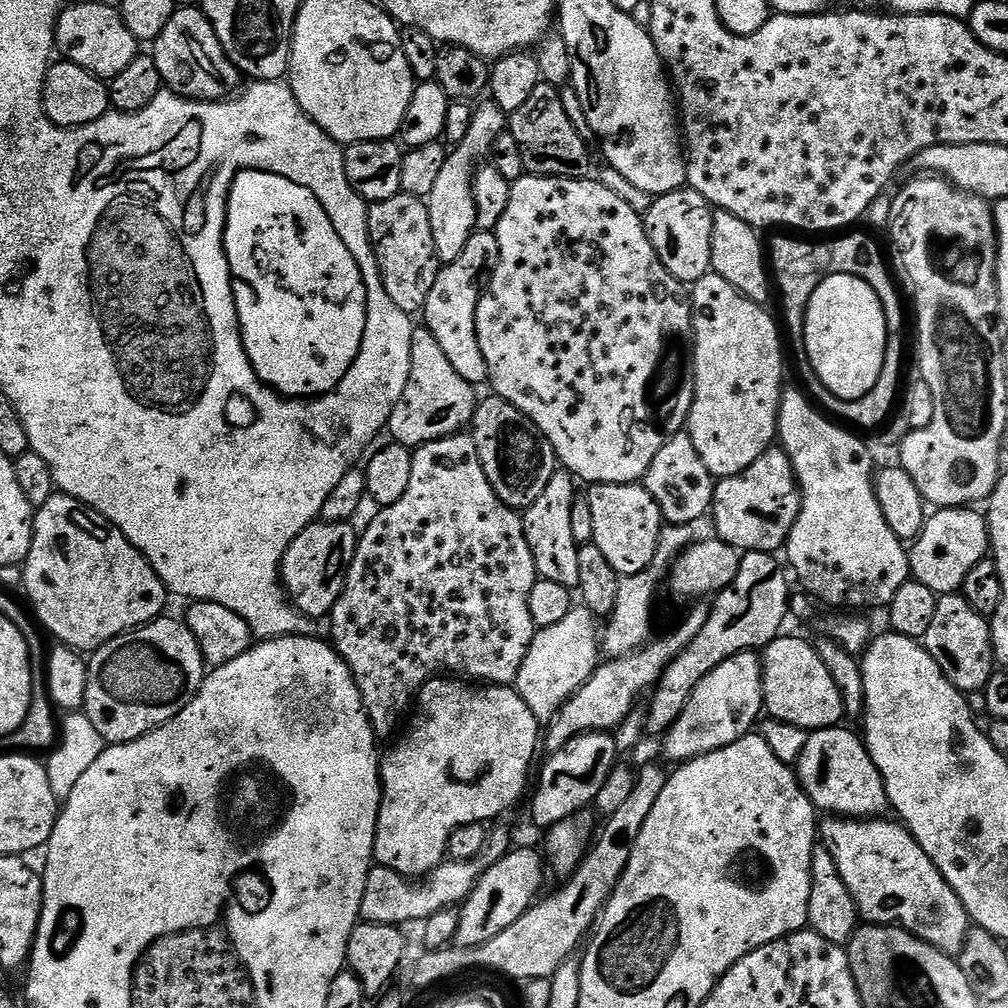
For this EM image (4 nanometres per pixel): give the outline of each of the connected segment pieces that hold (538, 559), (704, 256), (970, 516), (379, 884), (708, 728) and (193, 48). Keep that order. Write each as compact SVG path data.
M558 470L550 478L550 486L542 490L542 498L538 498L538 502L531 504L522 516L524 533L530 542L530 550L534 554L537 573L543 579L558 582L569 590L576 590L580 587L578 568L580 544L572 525L572 511L578 499L576 487L578 484L571 472Z
M685 186L678 192L657 196L650 210L643 213L644 228L658 258L674 278L691 286L709 275L712 266L712 218L714 209L702 194Z
M968 506L962 508L942 508L933 511L925 519L924 529L922 529L911 545L910 572L919 584L925 584L932 592L937 594L956 594L963 589L964 579L970 574L970 570L974 570L974 566L978 566L978 562L985 559L989 552L988 522L981 513L979 516L976 510Z
M454 860L438 865L419 882L399 876L389 868L373 867L368 876L368 889L360 907L361 917L370 924L394 924L408 926L411 920L425 922L444 909L455 909L463 905L476 886L482 871L476 860Z
M755 651L740 652L710 670L693 686L678 720L663 737L663 755L675 762L697 760L749 735L761 719L764 706L764 666Z
M177 7L160 37L154 41L154 48L163 87L169 92L177 92L185 100L219 102L229 99L241 87L240 69L232 65L232 59L218 42L214 26L199 7Z

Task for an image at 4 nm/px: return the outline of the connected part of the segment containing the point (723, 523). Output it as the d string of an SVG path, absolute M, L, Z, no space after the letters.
M773 446L737 476L723 477L712 496L710 520L716 523L715 535L725 544L747 552L779 553L787 545L792 523L800 512L800 490L796 471L783 448Z

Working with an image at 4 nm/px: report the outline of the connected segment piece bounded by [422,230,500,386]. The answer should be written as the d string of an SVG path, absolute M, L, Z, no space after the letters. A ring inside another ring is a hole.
M477 230L473 232L470 242L462 250L462 254L453 264L439 269L434 286L426 298L422 309L423 323L438 338L438 346L450 358L450 366L466 378L473 386L487 385L488 367L486 358L482 354L482 346L478 342L476 333L476 307L482 295L482 280L480 275L491 269L496 261L500 259L500 247L495 231Z

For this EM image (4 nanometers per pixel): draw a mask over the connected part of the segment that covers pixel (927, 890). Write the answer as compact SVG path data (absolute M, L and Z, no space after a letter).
M828 818L825 824L823 821L819 825L818 836L823 847L825 844L826 847L832 848L828 850L836 862L836 869L840 871L841 878L856 899L856 906L865 921L904 928L940 952L959 953L970 931L968 911L938 870L938 866L934 866L926 850L922 850L922 846L913 838L907 827L895 819L888 819Z

